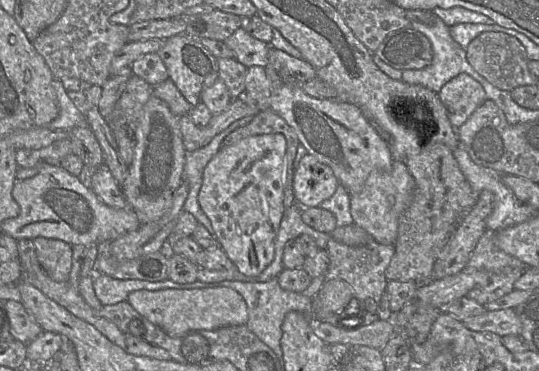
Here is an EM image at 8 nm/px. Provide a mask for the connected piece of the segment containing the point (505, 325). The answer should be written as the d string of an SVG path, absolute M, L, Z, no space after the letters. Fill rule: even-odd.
M514 308L485 311L463 321L465 327L477 332L493 332L501 337L521 334L522 324Z

